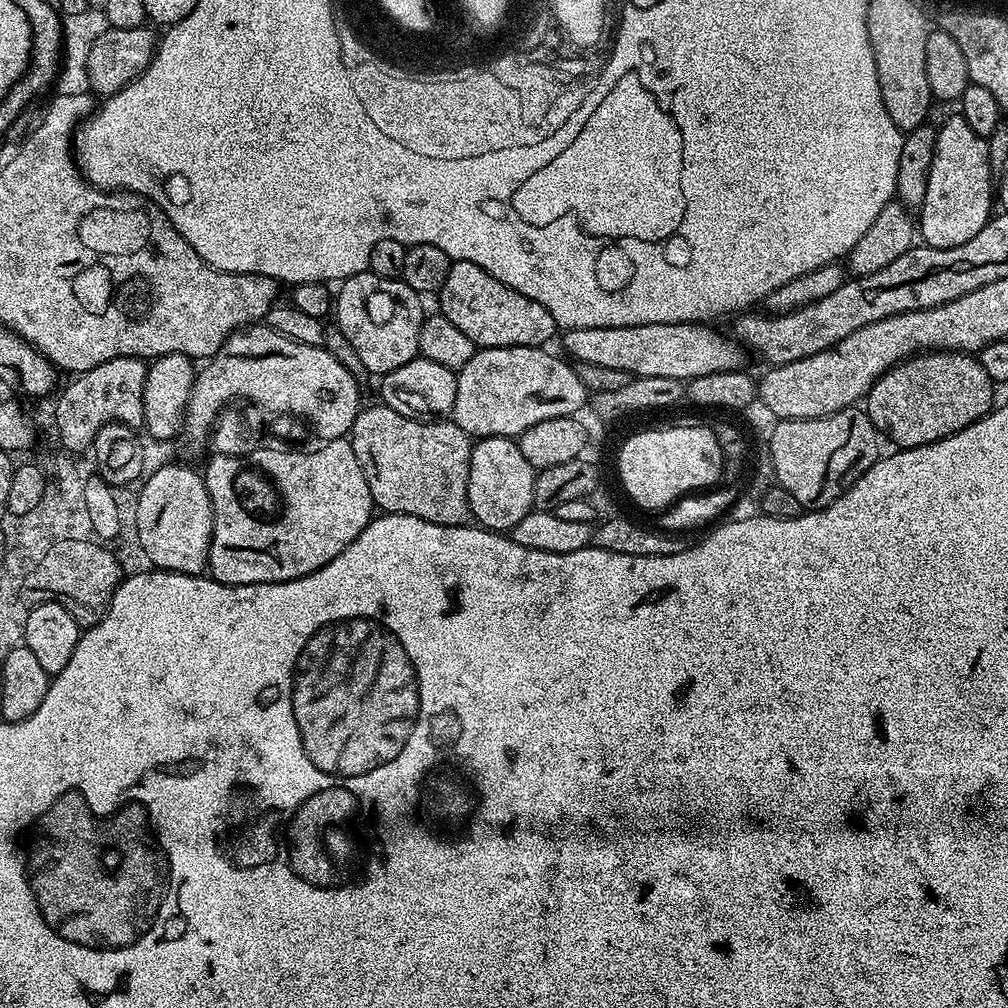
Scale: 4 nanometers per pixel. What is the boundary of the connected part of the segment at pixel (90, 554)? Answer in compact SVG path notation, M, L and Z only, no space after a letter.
M92 538L65 539L56 542L56 544L50 546L50 550L46 551L46 556L42 562L38 563L38 566L34 566L34 570L30 570L30 574L26 575L26 580L23 582L24 600L29 605L45 604L46 602L61 604L66 606L66 610L70 610L70 614L80 625L97 624L103 618L109 602L112 601L114 590L119 586L122 579L120 564L116 561L115 554L108 548L110 547Z

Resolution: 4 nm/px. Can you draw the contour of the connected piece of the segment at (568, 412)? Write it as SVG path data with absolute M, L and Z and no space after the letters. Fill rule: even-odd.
M544 346L480 348L470 358L470 362L458 370L451 419L473 438L518 438L530 430L530 426L546 422L546 418L576 416L583 404L585 407L590 393L584 387L579 371L567 359L559 360L548 350Z

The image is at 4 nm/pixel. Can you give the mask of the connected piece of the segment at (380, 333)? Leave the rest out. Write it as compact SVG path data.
M366 271L343 281L339 288L334 296L334 323L346 334L352 347L358 352L365 373L376 372L377 377L382 377L390 370L398 370L398 366L406 366L406 362L417 359L420 327L424 325L426 311L420 305L421 297L410 285L405 284L403 279L391 280Z

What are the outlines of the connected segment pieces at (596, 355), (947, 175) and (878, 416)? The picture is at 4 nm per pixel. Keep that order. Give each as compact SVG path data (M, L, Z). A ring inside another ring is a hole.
M700 322L647 324L625 328L570 328L563 336L564 348L573 361L610 366L614 370L629 372L634 378L653 376L689 382L700 375L718 374L719 371L734 371L745 367L745 349L735 339L727 335L724 337L722 333L715 332L712 326L705 326Z
M953 114L944 125L939 125L934 162L930 162L926 182L926 198L918 215L919 239L924 239L921 241L930 248L953 248L970 242L994 215L994 177L988 161L987 139L974 134L959 114Z
M929 350L909 356L882 374L868 391L866 411L877 433L889 436L897 449L917 448L950 438L981 420L994 407L992 391L992 380L975 355Z

